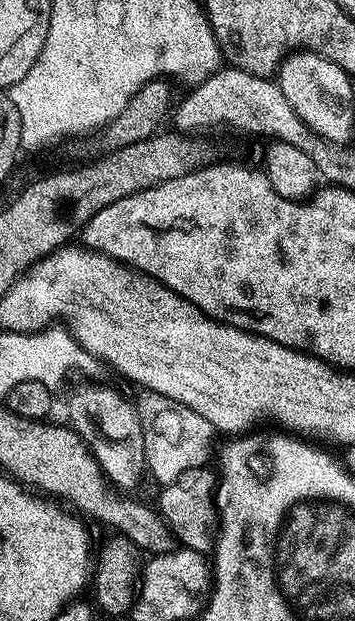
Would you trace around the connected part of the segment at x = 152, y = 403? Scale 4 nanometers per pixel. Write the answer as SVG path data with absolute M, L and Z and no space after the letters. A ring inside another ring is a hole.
M143 391L140 395L136 407L143 431L146 467L151 478L153 476L159 485L165 486L188 470L205 467L212 436L216 434L208 420L196 414L191 407L162 394Z

